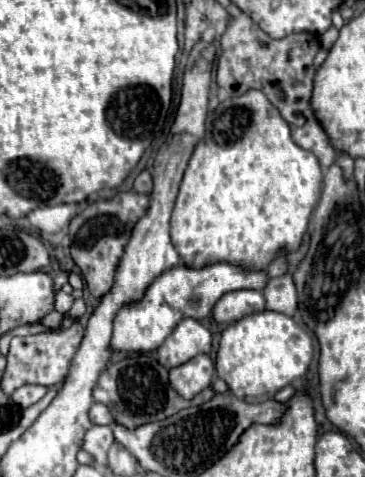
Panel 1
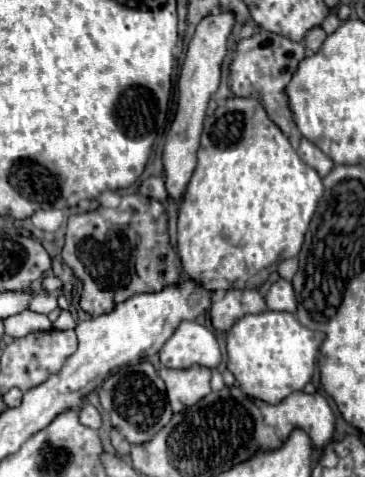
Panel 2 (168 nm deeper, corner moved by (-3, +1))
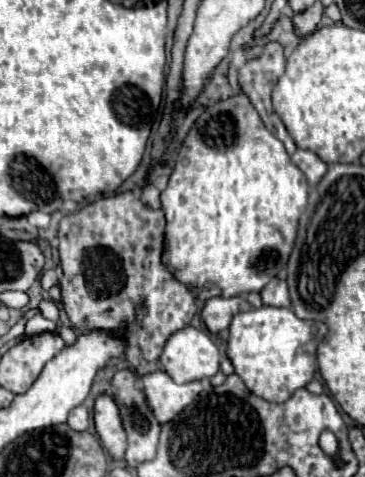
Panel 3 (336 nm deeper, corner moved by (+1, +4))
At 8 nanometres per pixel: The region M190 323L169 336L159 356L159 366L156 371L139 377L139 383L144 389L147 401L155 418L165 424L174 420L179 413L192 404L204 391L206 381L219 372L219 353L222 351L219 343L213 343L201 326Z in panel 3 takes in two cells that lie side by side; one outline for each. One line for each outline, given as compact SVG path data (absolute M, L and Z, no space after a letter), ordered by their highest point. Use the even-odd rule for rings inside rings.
M190 323L171 334L159 356L160 368L165 370L175 383L183 384L196 380L206 382L219 372L219 353L222 351L220 345L215 345L216 343L211 341L212 337L201 331L201 326L195 329L196 326Z
M162 368L140 376L139 383L144 389L155 418L162 424L174 420L200 396L206 386L202 380L175 383Z

